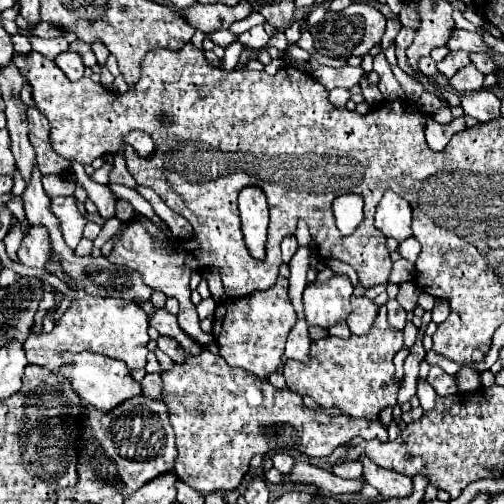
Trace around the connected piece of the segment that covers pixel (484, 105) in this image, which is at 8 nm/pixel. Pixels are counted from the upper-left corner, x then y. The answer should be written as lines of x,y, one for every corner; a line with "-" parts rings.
473,90
461,94
461,106
465,114
477,118
479,122
489,122
499,116
499,98
491,90

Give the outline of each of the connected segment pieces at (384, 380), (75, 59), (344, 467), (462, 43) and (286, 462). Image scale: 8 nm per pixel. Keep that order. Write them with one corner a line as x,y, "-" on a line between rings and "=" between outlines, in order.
381,306
367,336
351,336
349,340
329,336
323,340
313,340
307,362
287,360
283,368
287,388
301,396
311,396
323,408
339,408
349,416
375,420
381,410
397,404
401,384
395,380
393,356
401,350
401,346
403,332
395,330
387,322
387,308
=
61,52
57,58
55,58
55,64
65,72
65,76
75,82
79,78
83,78
83,72
85,72
85,66
83,66
83,60
81,60
81,54
77,52
=
347,460
347,462
339,462
333,466
333,472
341,478
361,478
363,476
363,468
359,460
=
455,28
453,36
447,42
449,50
467,50
467,52
493,52
483,44
481,34
477,32
469,32
469,30
461,30
=
277,452
277,454
273,454
273,466
275,466
279,472
289,474
293,464
295,464
293,456
289,456
289,454
285,454
285,452

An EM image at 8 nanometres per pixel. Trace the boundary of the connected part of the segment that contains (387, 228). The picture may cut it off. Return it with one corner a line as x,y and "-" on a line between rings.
385,192
375,212
375,226
397,242
411,236
411,206
395,192

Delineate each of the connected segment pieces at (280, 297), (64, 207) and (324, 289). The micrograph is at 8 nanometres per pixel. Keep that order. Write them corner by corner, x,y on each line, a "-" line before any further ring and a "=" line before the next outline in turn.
279,276
275,286
267,290
249,294
247,298
223,298
217,304
217,310
213,314
213,338
219,346
219,354
231,366
241,366
265,380
273,372
277,372
279,364
283,362
285,338
297,322
297,312
287,290
289,280
285,276
=
59,196
51,200
51,210
53,214
59,218
61,222
61,232
65,242
75,248
77,242
83,236
83,228
87,224
87,220
81,216
81,212
77,210
75,198
73,196
=
335,274
327,282
311,282
303,292
305,320
309,326
331,328
337,322
347,320
351,314
349,298
353,294
353,284
347,276

